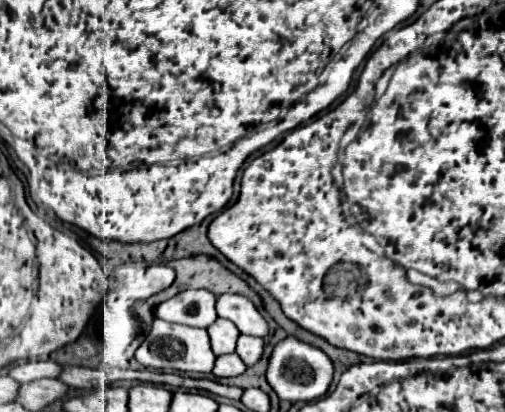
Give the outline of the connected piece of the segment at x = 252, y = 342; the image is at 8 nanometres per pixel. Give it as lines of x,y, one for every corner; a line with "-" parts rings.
244,334
238,338
236,354
242,358
242,362
246,366
254,366
262,358
262,350
264,350
264,340
262,338
244,336

